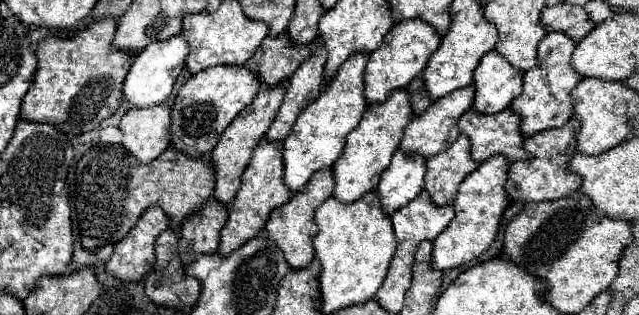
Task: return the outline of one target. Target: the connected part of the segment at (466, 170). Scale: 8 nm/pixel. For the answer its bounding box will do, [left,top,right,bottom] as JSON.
[425,136,477,206]

